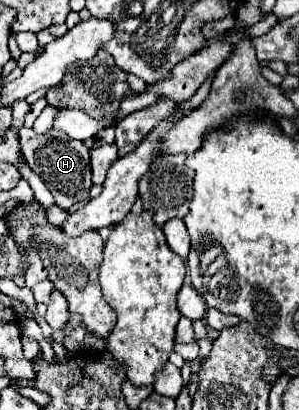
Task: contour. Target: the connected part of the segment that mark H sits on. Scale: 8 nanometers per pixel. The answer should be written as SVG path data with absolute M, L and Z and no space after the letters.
M21 126L19 130L21 152L31 166L31 170L45 182L49 192L53 194L57 206L71 208L73 204L89 198L89 190L93 186L89 172L89 148L81 140L61 140L49 134L37 134L33 128Z

